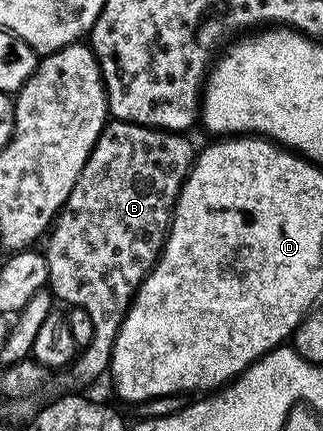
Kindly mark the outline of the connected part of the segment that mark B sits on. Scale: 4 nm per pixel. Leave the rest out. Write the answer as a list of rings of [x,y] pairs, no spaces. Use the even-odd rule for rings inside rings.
[[[107,121],[68,200],[58,211],[48,238],[54,242],[66,242],[66,274],[55,273],[48,289],[59,303],[67,302],[67,307],[88,312],[88,316],[92,316],[92,328],[96,332],[92,336],[92,344],[81,347],[74,361],[57,375],[59,391],[81,391],[81,386],[92,385],[101,374],[105,375],[109,371],[114,335],[120,332],[120,324],[134,302],[135,292],[150,274],[150,269],[158,263],[162,246],[170,233],[178,193],[194,166],[196,146],[194,150],[193,144],[186,137],[185,133],[158,130],[155,126]],[[109,326],[108,334],[98,332]]]

